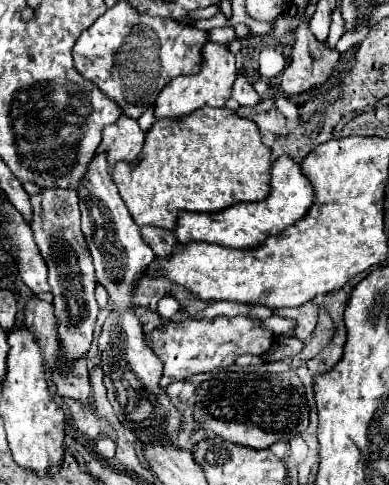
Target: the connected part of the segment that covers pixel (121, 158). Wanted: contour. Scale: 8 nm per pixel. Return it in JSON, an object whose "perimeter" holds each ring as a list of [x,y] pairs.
{"perimeter":[[[121,116],[113,126],[103,130],[103,142],[97,148],[97,154],[107,154],[109,166],[117,162],[135,162],[143,148],[145,134],[141,134],[133,118]]]}

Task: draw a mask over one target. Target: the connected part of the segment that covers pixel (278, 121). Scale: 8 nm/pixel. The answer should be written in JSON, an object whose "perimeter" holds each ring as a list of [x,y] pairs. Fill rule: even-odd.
{"perimeter":[[[263,98],[261,106],[257,106],[257,110],[239,108],[237,114],[253,120],[261,132],[271,132],[273,136],[287,136],[289,134],[287,118],[275,108],[275,102],[271,98]]]}

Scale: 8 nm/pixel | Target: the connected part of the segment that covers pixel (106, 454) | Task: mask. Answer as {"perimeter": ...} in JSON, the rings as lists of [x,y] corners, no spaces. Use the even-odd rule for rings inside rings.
{"perimeter":[[[103,438],[103,440],[97,440],[97,452],[103,456],[103,458],[113,458],[115,456],[115,442],[111,438]]]}

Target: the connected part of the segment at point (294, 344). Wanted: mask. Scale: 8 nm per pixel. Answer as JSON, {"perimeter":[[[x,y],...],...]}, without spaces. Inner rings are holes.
{"perimeter":[[[277,338],[277,346],[273,346],[273,350],[269,350],[269,354],[265,354],[267,362],[277,362],[277,360],[287,360],[297,356],[301,350],[305,348],[305,344],[297,338]]]}

